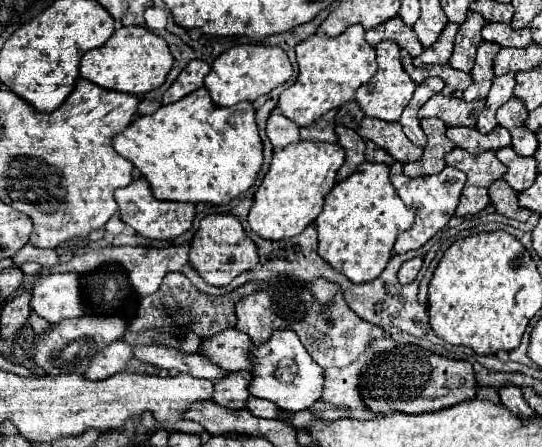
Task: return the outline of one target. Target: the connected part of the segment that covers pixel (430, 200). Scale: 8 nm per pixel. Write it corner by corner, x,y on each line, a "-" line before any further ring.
393,163
391,165
391,183
395,187
395,191
399,193
399,197
411,207
413,203
421,203
421,207
415,213
415,221
413,225
403,231
397,241
393,251
395,253
407,253
407,251
415,251
419,247
423,247
439,229
443,229
449,219
455,215
459,197
461,197
461,189
465,185
465,173
461,173
455,167
445,167
441,173
437,175
427,175
427,177
407,177
403,175
403,165
401,163

